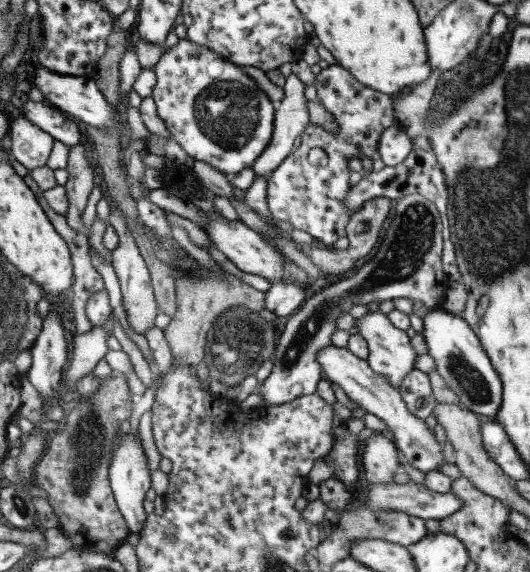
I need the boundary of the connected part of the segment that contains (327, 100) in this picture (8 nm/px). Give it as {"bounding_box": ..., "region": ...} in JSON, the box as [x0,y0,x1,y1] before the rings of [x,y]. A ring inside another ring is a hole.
{"bounding_box":[268,63,396,248],"region":[[[338,63],[328,65],[316,76],[317,98],[336,117],[340,130],[332,132],[320,124],[304,130],[301,144],[270,175],[268,180],[268,207],[276,219],[290,223],[296,230],[304,231],[315,240],[331,248],[338,239],[346,237],[351,210],[347,198],[351,192],[350,159],[362,160],[362,155],[375,157],[380,139],[388,127],[396,124],[393,95],[366,87],[348,68]],[[312,147],[321,147],[328,155],[326,167],[314,167],[308,161]]]}

